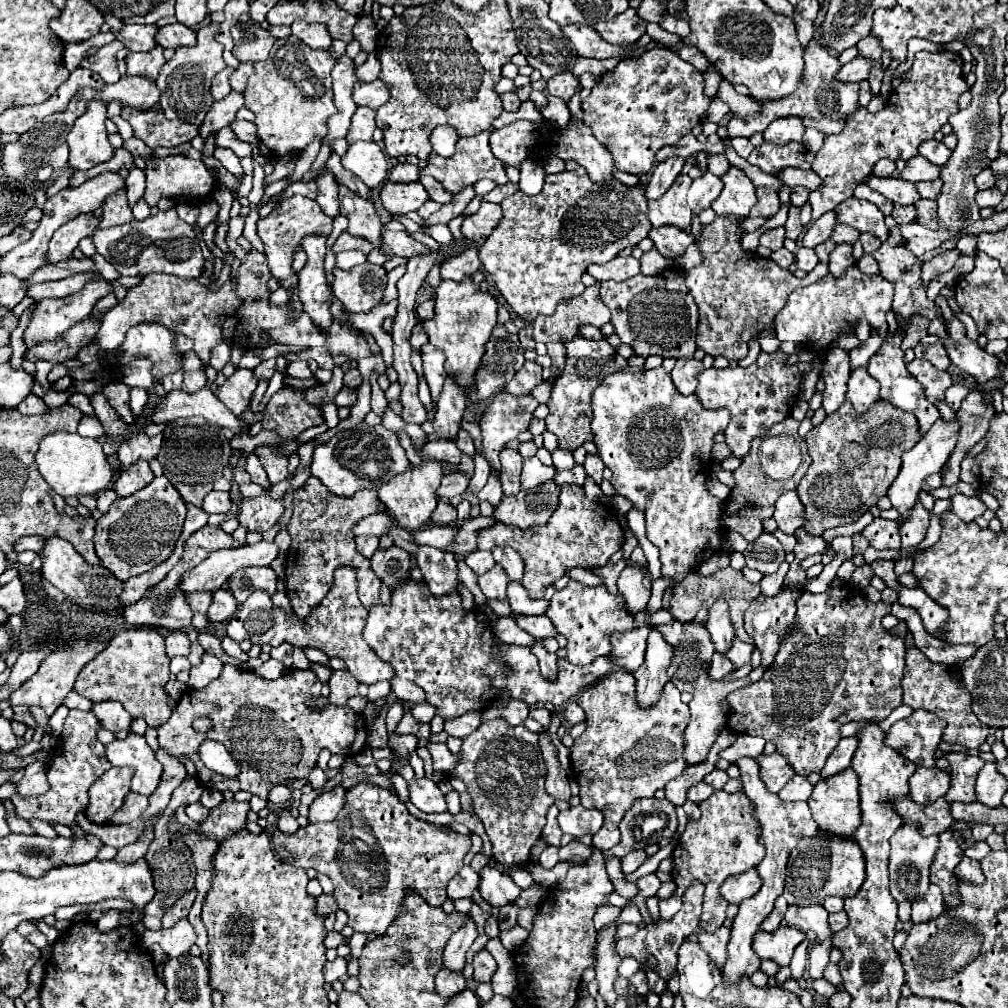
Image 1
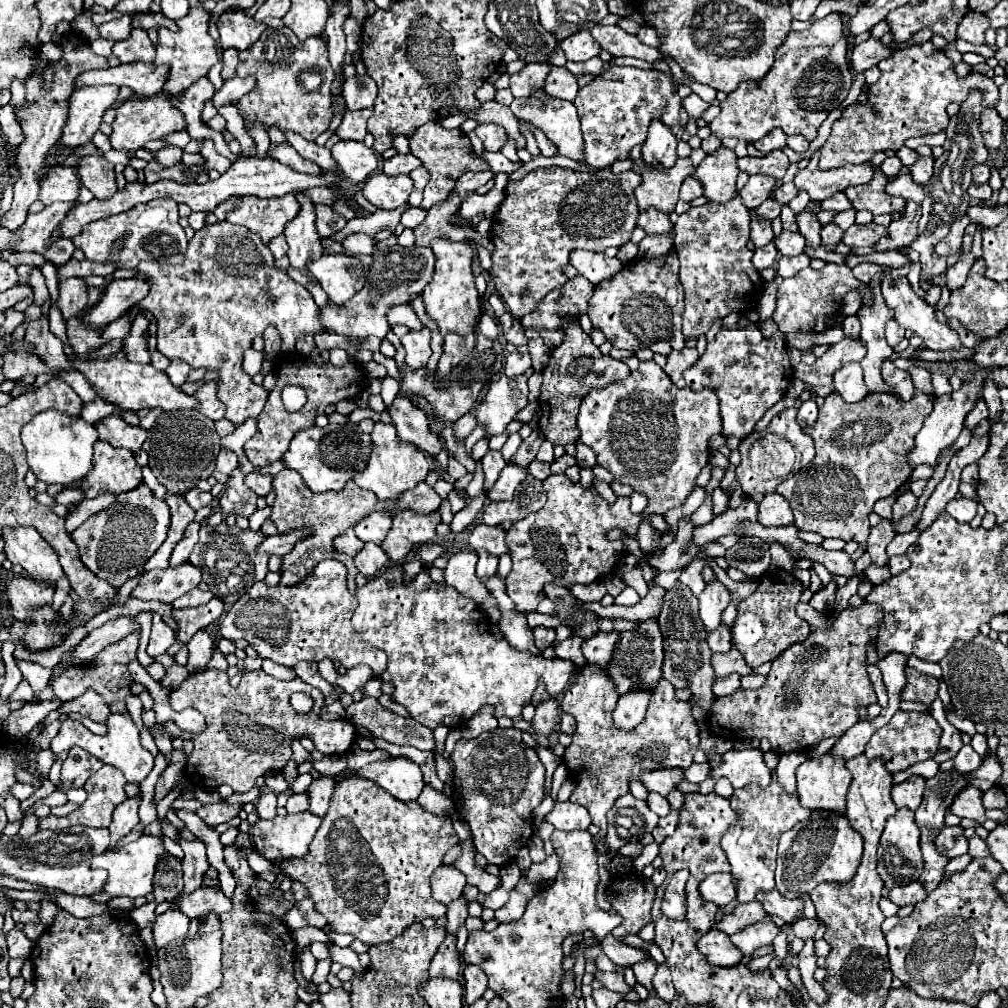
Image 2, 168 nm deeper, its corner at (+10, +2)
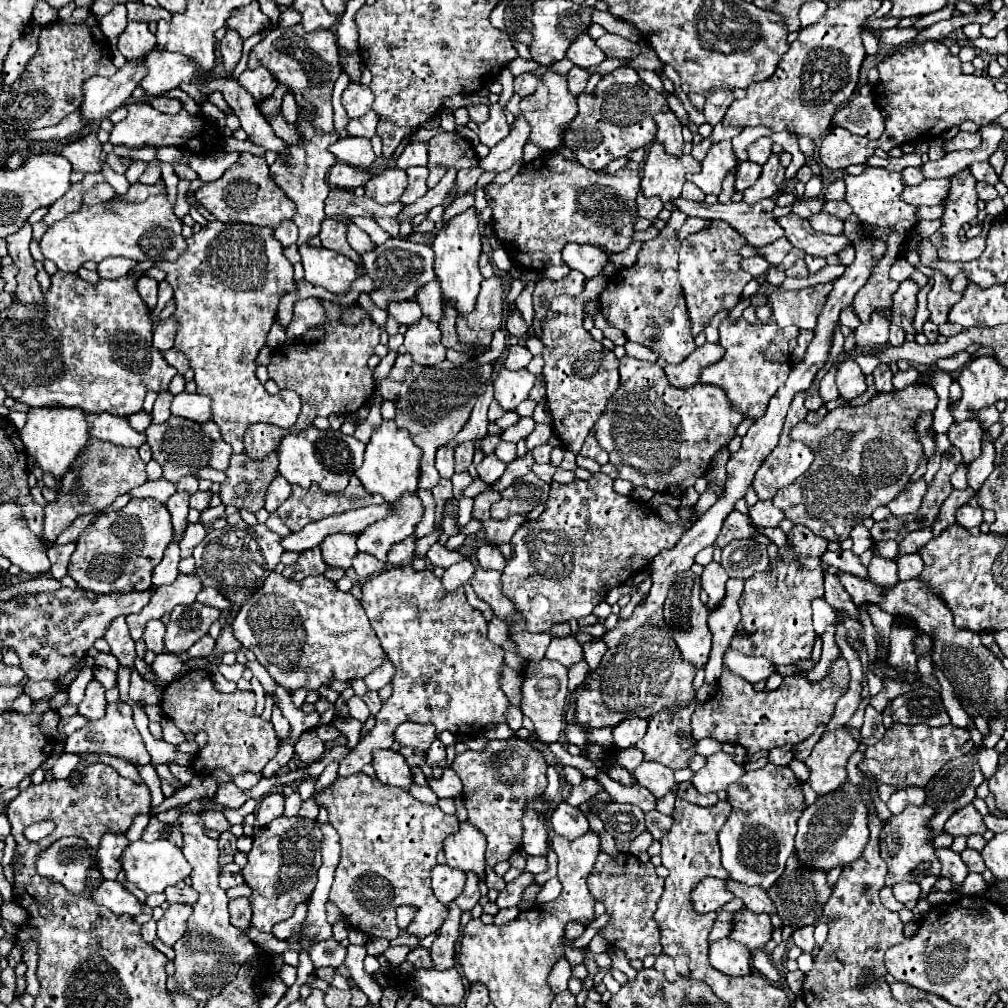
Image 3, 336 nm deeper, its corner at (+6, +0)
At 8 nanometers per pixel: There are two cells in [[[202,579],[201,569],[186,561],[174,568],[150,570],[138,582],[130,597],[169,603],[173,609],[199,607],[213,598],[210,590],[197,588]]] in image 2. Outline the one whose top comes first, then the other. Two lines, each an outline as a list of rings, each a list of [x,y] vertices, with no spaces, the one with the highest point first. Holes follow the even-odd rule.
[[[186,561],[174,568],[150,570],[138,582],[130,597],[171,604],[177,597],[197,588],[202,579],[201,569]]]
[[[195,588],[187,593],[177,597],[177,600],[171,602],[173,609],[183,609],[187,607],[199,607],[207,604],[213,598],[211,591],[202,591]]]

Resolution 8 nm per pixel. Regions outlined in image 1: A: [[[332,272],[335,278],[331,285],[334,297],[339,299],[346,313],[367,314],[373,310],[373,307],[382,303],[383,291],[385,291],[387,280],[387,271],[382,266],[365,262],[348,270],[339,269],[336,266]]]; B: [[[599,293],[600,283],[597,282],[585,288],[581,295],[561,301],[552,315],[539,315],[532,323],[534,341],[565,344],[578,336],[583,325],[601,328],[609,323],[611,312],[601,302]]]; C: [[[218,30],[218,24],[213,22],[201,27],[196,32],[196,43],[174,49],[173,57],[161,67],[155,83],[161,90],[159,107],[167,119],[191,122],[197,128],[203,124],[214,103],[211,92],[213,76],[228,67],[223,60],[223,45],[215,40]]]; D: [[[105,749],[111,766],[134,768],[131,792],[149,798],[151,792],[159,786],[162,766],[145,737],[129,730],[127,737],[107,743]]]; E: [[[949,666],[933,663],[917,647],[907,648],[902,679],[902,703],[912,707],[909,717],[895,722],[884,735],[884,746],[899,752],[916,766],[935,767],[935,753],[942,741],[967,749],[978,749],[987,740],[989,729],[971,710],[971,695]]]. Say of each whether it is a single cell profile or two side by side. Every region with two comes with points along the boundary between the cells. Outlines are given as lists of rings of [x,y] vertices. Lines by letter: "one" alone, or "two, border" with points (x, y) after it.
A: one
B: one
C: one
D: one
E: two, border (913, 710), (917, 708), (930, 710), (946, 723), (941, 735), (942, 740)

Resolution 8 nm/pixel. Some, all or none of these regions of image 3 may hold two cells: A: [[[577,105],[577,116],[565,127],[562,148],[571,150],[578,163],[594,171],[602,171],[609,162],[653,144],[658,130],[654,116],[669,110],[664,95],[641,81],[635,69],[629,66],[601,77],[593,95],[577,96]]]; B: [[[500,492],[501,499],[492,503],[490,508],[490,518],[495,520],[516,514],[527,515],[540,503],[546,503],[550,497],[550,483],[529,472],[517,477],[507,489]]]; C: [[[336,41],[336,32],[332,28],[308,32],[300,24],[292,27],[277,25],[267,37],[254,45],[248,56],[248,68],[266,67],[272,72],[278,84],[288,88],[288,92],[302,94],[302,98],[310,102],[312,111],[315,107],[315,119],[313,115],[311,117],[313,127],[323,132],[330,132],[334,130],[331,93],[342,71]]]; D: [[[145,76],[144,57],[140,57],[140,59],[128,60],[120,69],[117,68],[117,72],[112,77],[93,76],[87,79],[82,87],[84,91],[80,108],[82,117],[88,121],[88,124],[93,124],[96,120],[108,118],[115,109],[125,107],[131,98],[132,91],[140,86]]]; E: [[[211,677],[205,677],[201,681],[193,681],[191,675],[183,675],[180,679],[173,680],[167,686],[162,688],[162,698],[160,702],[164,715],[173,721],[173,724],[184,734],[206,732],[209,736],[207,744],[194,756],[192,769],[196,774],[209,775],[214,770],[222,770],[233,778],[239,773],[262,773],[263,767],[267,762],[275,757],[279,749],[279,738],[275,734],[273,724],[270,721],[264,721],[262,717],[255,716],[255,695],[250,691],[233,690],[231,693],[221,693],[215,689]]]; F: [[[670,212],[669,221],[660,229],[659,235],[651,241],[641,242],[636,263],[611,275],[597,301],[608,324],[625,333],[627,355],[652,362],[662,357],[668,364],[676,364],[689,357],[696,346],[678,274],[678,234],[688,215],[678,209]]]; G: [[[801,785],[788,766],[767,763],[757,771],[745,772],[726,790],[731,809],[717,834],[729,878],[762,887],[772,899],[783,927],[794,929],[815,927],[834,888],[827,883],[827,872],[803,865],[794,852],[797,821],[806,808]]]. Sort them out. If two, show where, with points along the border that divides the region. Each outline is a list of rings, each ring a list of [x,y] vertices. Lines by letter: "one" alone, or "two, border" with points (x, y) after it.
A: one
B: one
C: one
D: one
E: one
F: two, border (628, 341), (640, 342), (648, 346), (659, 356)
G: two, border (794, 853), (786, 859), (780, 876), (765, 891)

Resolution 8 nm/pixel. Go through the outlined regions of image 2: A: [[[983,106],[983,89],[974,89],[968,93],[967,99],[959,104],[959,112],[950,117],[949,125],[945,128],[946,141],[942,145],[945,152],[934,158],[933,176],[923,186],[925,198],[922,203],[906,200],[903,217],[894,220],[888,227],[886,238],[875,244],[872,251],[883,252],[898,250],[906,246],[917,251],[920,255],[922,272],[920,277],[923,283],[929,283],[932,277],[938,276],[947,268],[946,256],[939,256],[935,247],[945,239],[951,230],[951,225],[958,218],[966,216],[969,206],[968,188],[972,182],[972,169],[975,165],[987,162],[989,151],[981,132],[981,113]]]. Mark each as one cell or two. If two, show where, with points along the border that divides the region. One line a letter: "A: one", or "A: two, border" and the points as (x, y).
A: two, border (920, 204), (921, 214), (916, 226), (917, 236), (910, 243), (910, 246)

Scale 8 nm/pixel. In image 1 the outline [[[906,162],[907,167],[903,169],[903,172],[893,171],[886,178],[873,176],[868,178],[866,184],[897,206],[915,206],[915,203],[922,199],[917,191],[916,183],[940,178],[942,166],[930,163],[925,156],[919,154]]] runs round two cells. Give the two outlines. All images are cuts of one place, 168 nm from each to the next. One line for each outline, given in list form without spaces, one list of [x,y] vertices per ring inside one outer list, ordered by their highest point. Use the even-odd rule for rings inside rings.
[[[917,154],[906,162],[907,167],[903,169],[903,172],[900,173],[899,170],[893,171],[889,177],[912,181],[914,184],[940,178],[942,166],[930,163],[928,159],[925,159],[925,156]]]
[[[873,176],[868,178],[866,184],[897,206],[915,206],[915,203],[919,199],[922,199],[917,191],[916,184],[912,183],[912,181],[892,177],[881,178]]]

